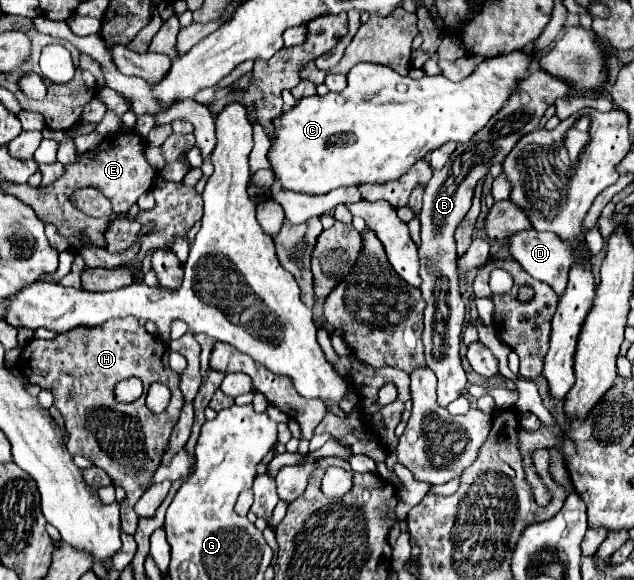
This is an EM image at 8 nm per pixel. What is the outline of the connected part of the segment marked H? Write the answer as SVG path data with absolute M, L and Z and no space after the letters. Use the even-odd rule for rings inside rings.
M125 316L95 328L73 328L55 340L31 340L19 356L19 368L29 382L53 392L53 406L61 412L69 432L69 454L89 458L111 476L115 486L125 488L127 502L121 506L121 524L127 534L135 534L137 514L133 506L151 486L151 474L161 462L161 454L185 404L179 390L181 376L169 368L167 344L139 326L139 320ZM131 376L141 378L143 396L135 402L117 402L115 384ZM151 382L163 382L171 390L171 402L161 414L153 414L145 406Z

